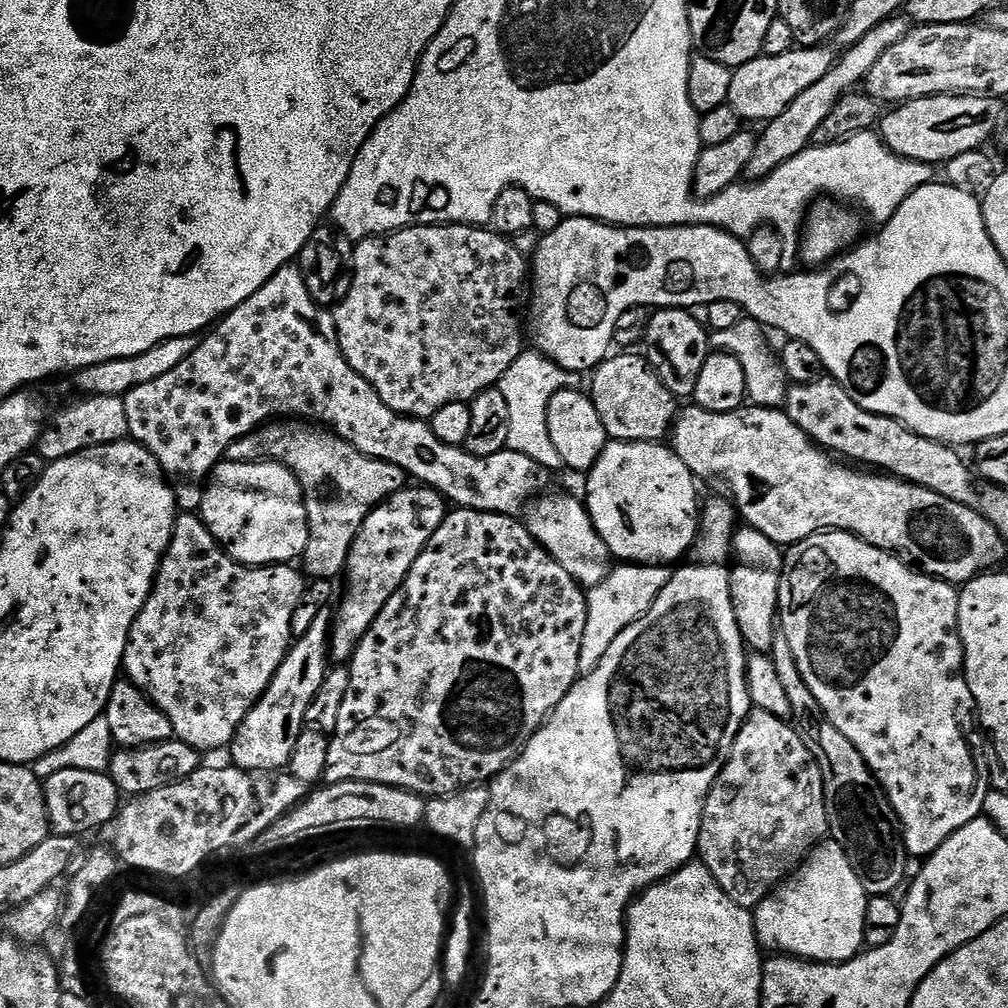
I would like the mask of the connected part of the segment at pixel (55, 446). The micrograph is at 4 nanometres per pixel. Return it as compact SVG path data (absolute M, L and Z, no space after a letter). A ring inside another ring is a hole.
M88 396L68 404L41 432L38 441L38 453L44 461L61 460L88 448L97 448L103 444L115 444L128 436L126 406L118 396Z

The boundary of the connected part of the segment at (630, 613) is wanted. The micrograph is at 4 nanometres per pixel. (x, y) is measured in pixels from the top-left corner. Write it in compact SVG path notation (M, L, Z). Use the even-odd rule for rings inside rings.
M620 562L608 573L605 580L598 582L598 586L587 589L586 631L582 634L582 654L578 654L581 673L593 672L598 662L606 658L610 642L614 642L614 638L618 638L618 634L622 634L626 626L638 622L638 618L642 618L642 614L646 614L650 606L654 606L658 594L662 594L666 586L669 575L669 569L658 564Z

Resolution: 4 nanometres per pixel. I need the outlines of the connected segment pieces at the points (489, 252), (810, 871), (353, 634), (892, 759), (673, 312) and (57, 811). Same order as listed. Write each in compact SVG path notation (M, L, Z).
M417 224L411 228L401 228L398 232L389 232L383 236L368 236L365 240L359 241L359 243L353 247L352 259L350 261L350 280L352 276L352 285L350 285L349 288L347 285L346 291L339 297L338 303L332 312L332 317L336 323L338 342L340 343L342 354L346 358L346 362L350 362L352 369L358 374L362 374L362 378L366 378L366 382L370 382L370 386L374 386L378 398L382 398L382 402L386 402L386 406L390 406L390 410L399 412L402 416L430 418L435 412L442 410L442 406L446 406L450 402L471 402L479 392L483 392L486 388L499 385L502 374L506 374L506 370L510 370L510 362L514 362L514 358L518 358L520 353L525 351L526 305L530 300L530 260L527 255L524 257L512 244L515 243L513 243L509 237L502 236L499 232L489 230L484 226L473 226L471 224Z
M825 838L809 852L787 880L781 880L770 895L756 905L756 939L765 949L772 948L768 950L785 956L798 956L801 960L811 960L817 964L842 964L845 960L853 960L865 947L864 923L868 898L844 847L834 839Z
M405 486L381 502L362 522L362 530L355 536L344 571L349 591L334 618L329 637L329 653L335 663L344 664L351 659L382 607L400 588L410 566L445 518L443 494L427 486L412 487L416 488Z
M817 532L791 545L784 556L784 574L780 578L780 606L778 609L778 624L786 642L790 642L790 650L798 662L798 670L810 686L810 694L818 698L818 706L822 706L824 717L862 754L870 770L876 774L877 780L884 788L888 801L894 806L900 827L904 830L904 845L908 847L909 857L927 858L950 838L962 826L977 819L984 811L983 799L976 800L976 760L972 757L972 748L968 745L968 736L964 733L964 724L974 716L974 701L968 680L964 676L964 647L960 641L958 626L959 591L947 580L937 580L935 576L926 576L915 567L909 566L901 557L892 552L883 552L873 544L866 543L859 536L850 532Z
M662 308L651 313L648 321L646 359L658 378L677 398L695 397L698 374L710 355L710 332L702 323L701 317L687 308Z
M58 770L50 779L43 781L44 797L48 806L48 820L57 836L83 837L83 832L103 829L115 818L122 807L120 787L107 772L90 770Z

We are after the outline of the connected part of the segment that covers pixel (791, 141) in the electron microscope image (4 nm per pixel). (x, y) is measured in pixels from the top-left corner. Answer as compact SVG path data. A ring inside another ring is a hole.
M897 14L892 19L882 22L874 30L870 30L870 34L866 34L866 38L862 38L862 42L858 42L853 48L847 49L839 57L829 73L798 94L796 98L773 120L767 121L763 125L764 133L761 131L756 137L756 149L754 150L754 158L750 158L748 163L747 175L752 178L761 176L769 176L774 170L778 170L778 166L782 166L782 162L786 162L790 158L794 158L798 154L802 154L812 144L814 138L814 130L818 130L818 126L822 124L826 114L830 114L830 110L834 110L834 102L838 102L840 96L845 96L847 92L853 91L859 82L867 81L870 74L870 66L874 66L874 62L878 62L878 58L882 54L886 54L886 50L890 50L890 46L894 46L894 42L901 40L910 30L910 24L903 15Z

